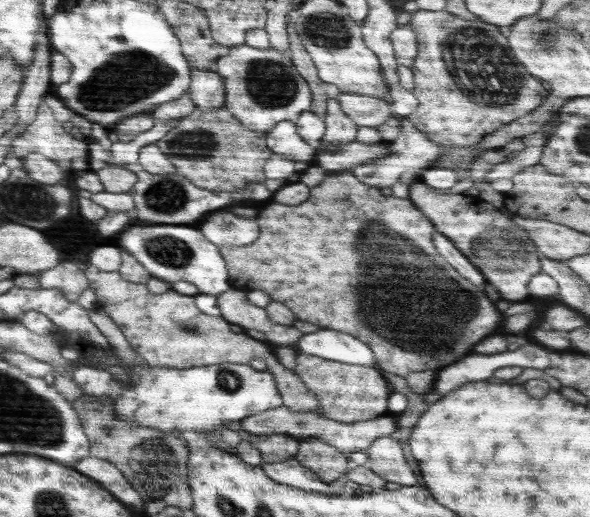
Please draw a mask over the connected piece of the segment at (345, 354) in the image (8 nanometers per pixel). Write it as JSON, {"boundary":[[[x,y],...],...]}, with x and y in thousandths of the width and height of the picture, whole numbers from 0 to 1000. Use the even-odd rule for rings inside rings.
{"boundary":[[[539,638],[519,646],[505,662],[512,683],[525,683],[551,694],[576,698],[586,704],[634,708],[631,677],[603,658],[602,650],[569,638]]]}

